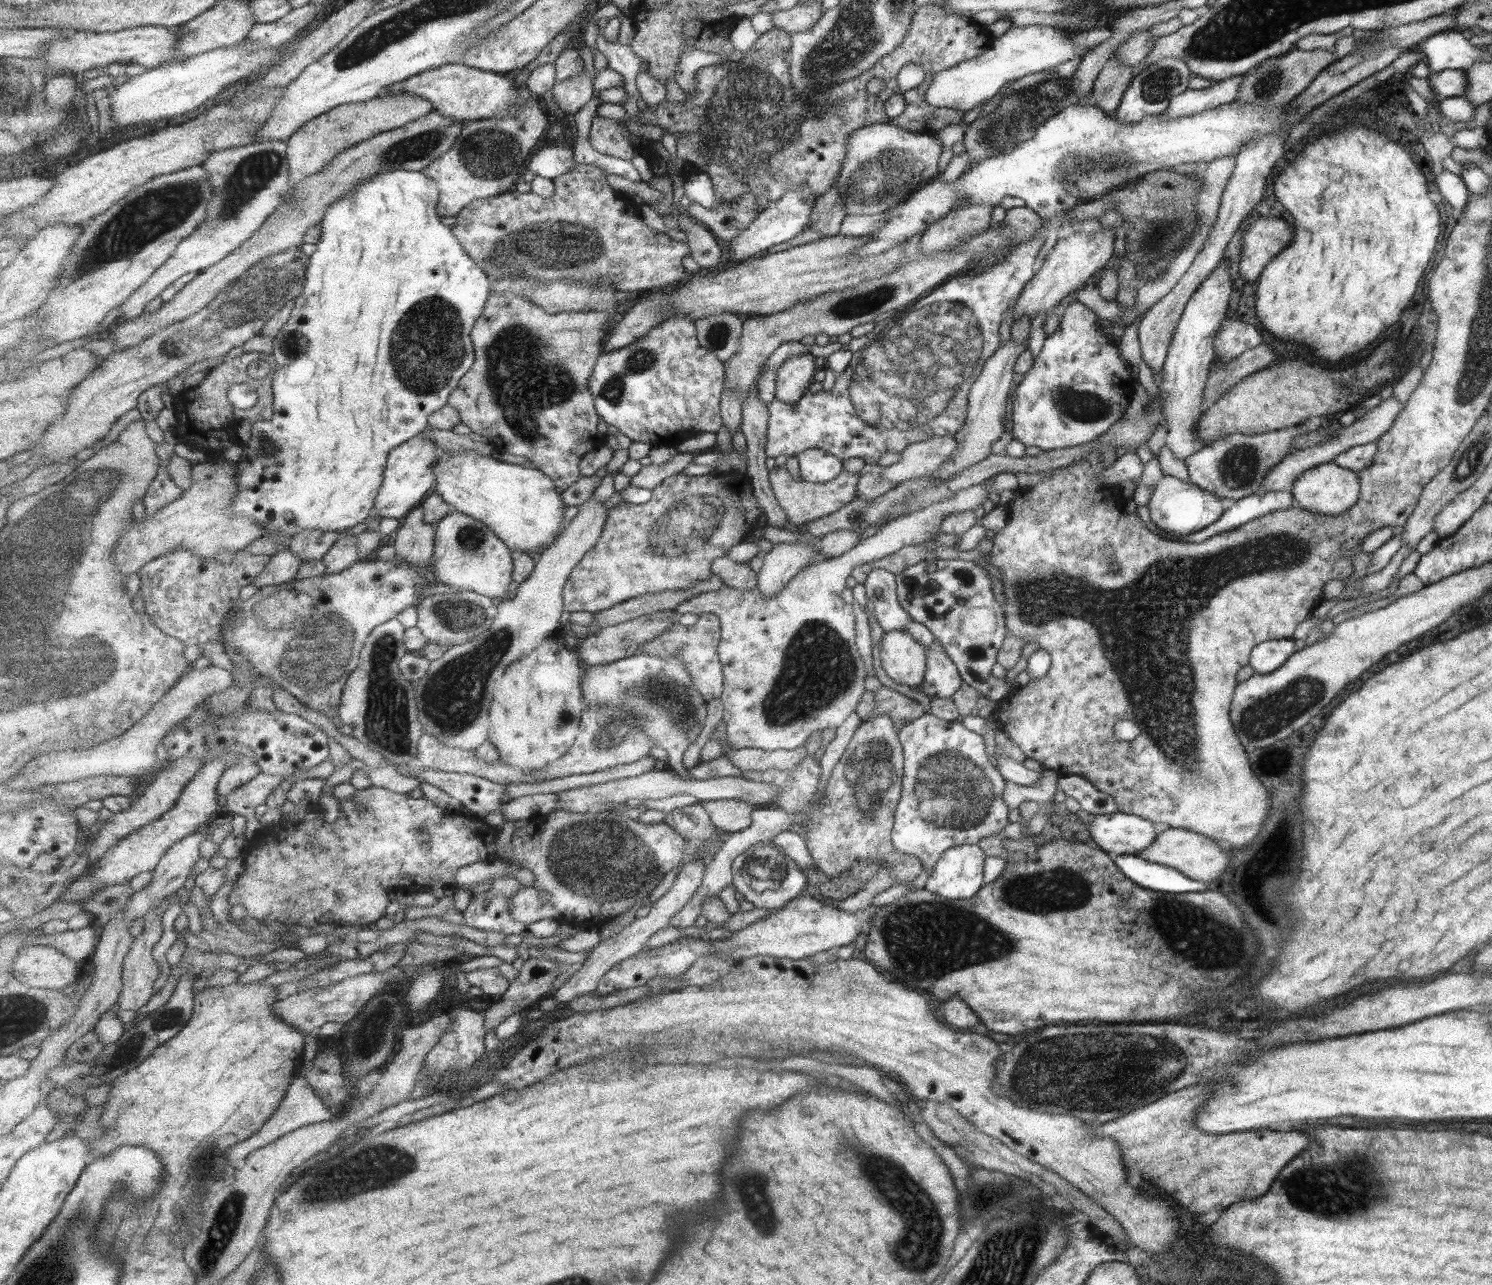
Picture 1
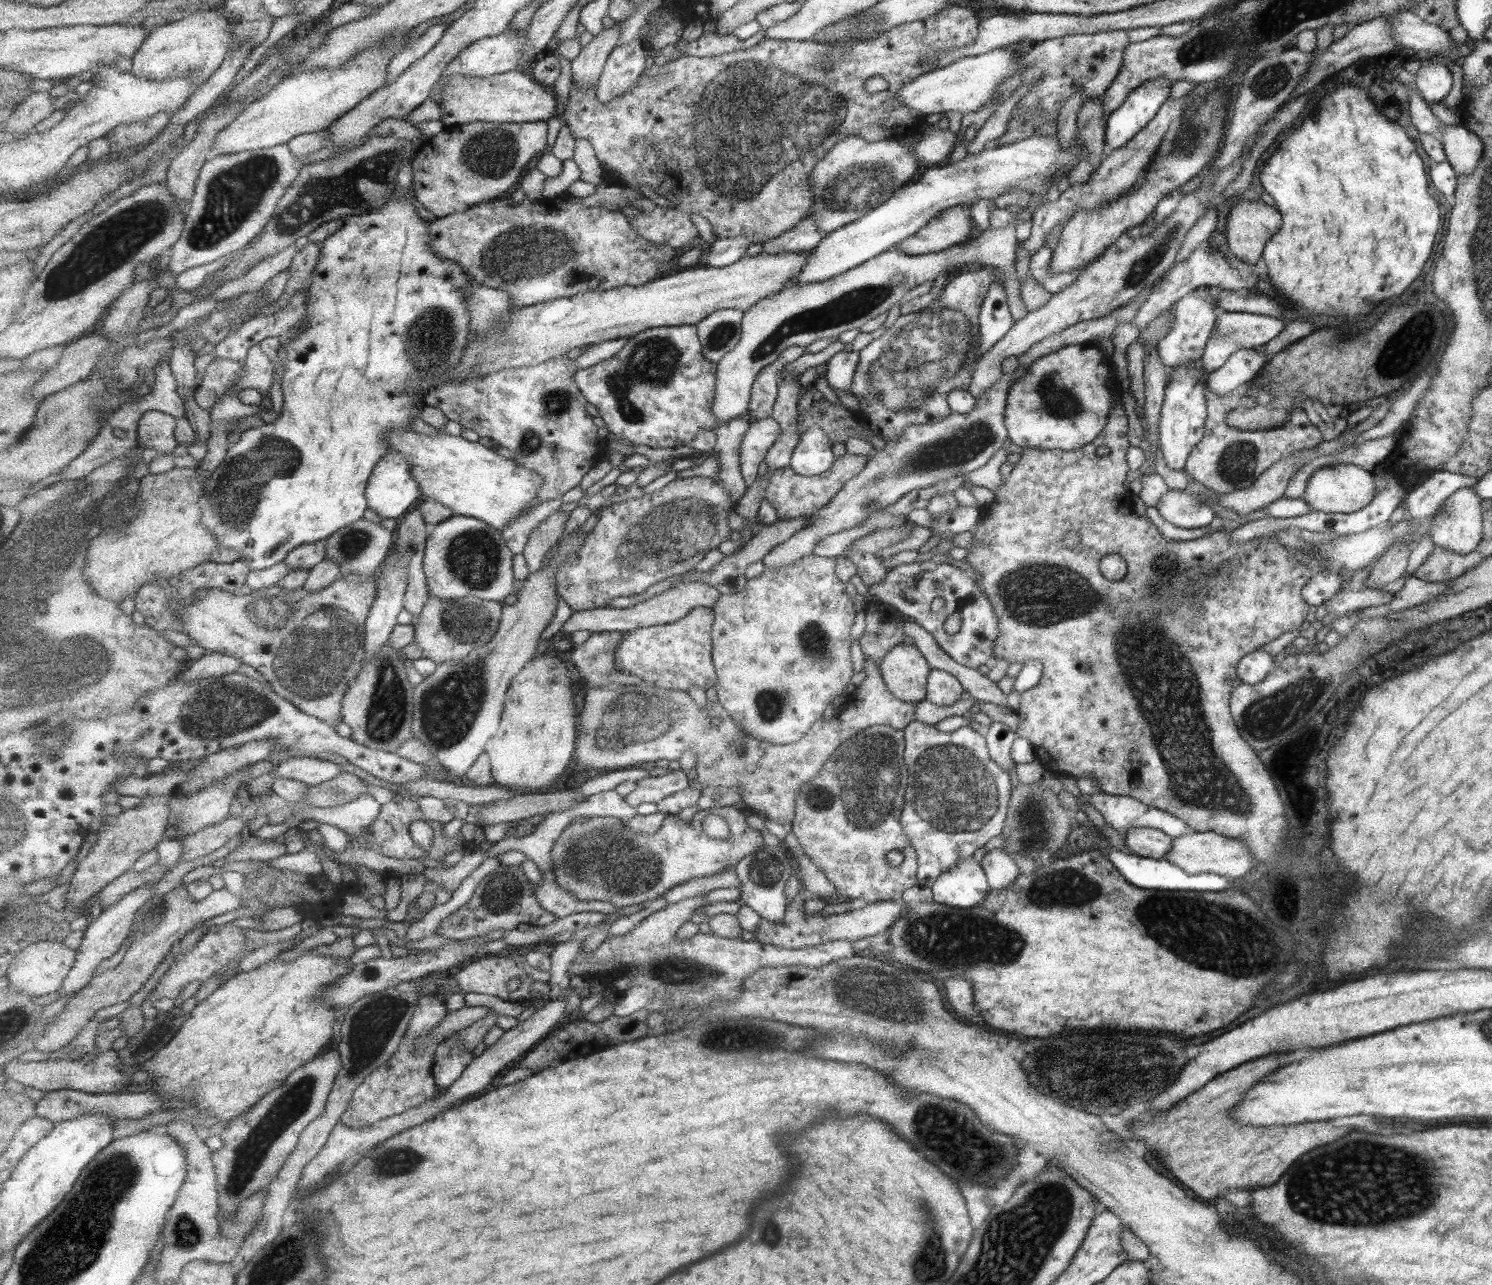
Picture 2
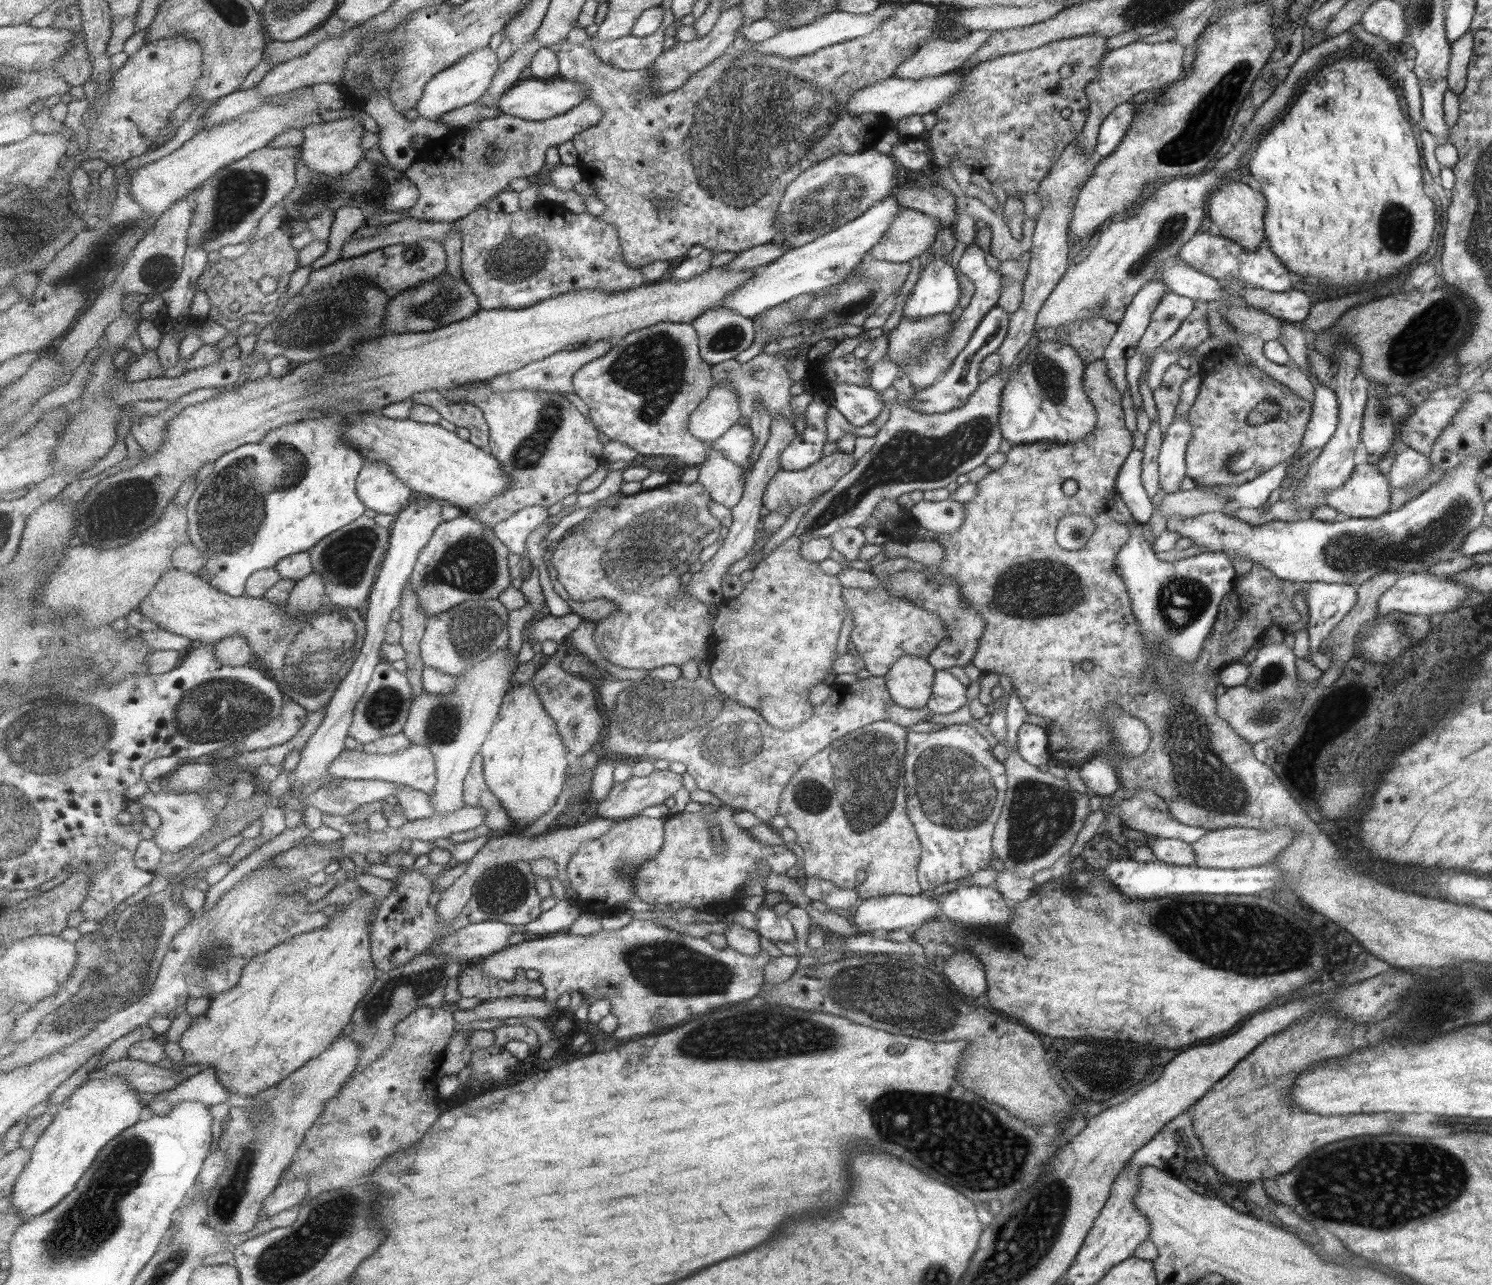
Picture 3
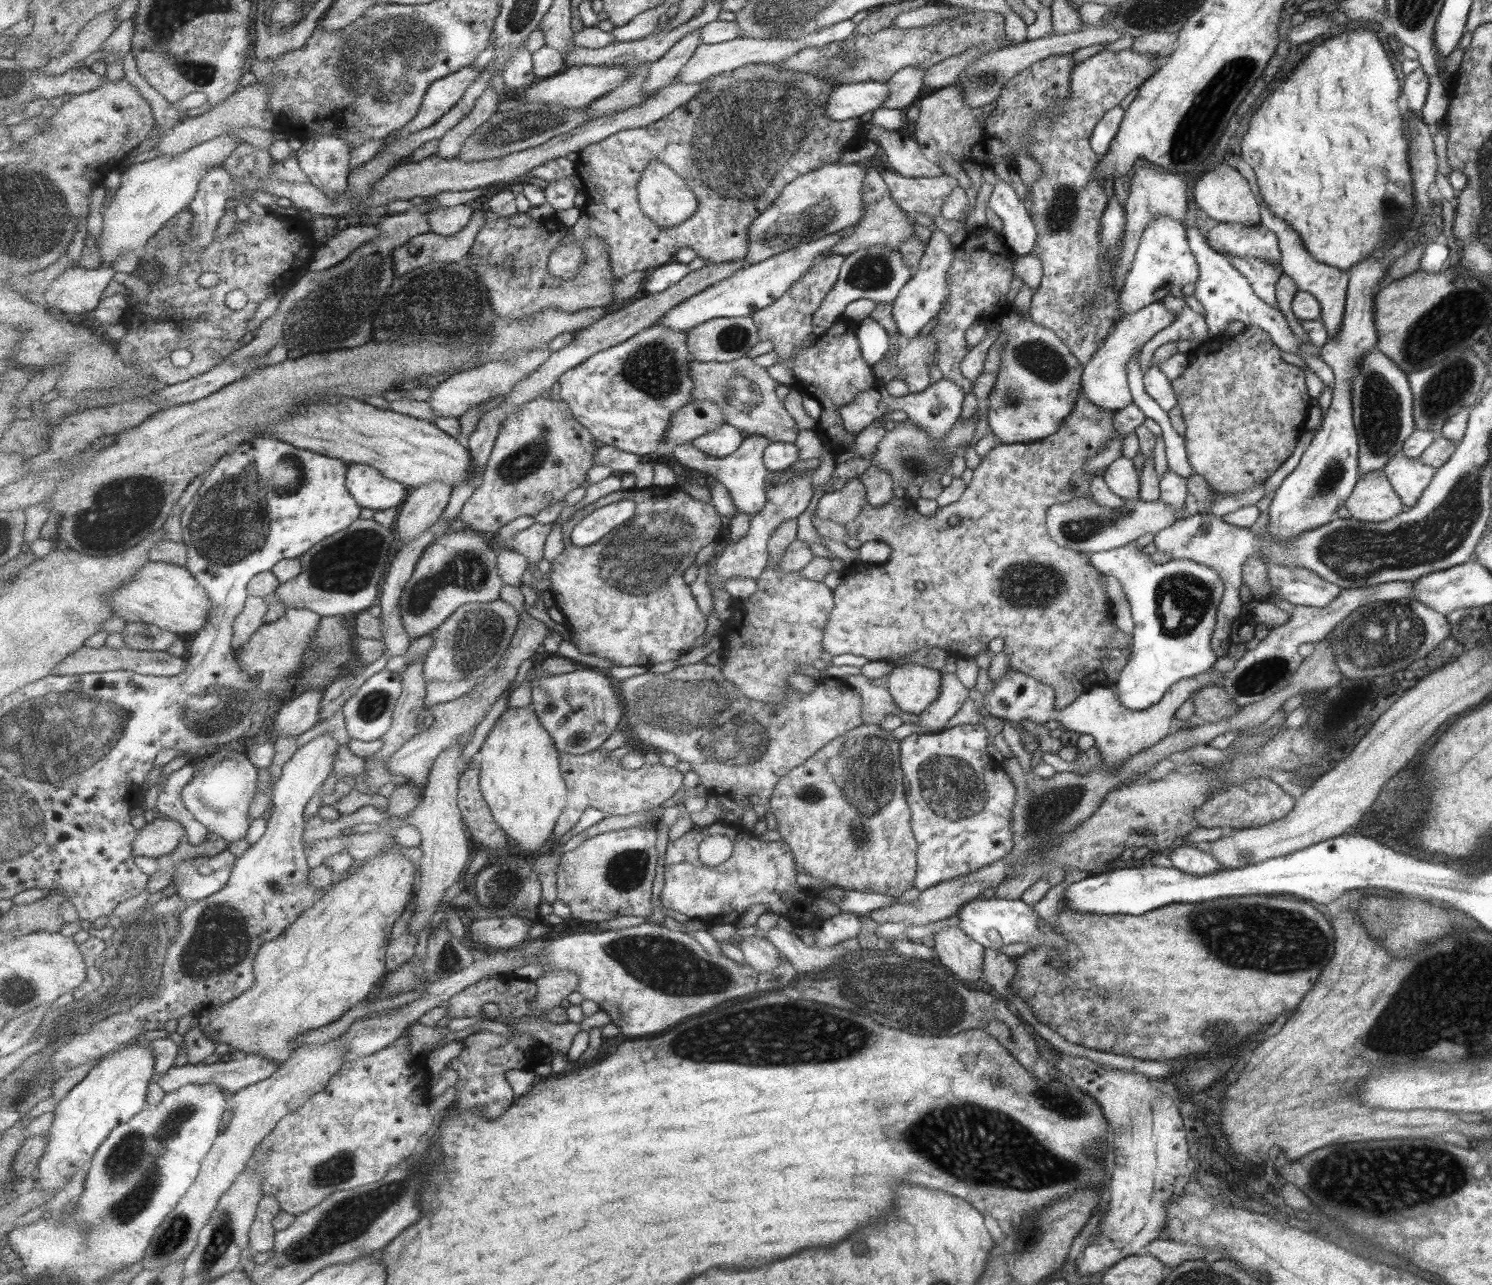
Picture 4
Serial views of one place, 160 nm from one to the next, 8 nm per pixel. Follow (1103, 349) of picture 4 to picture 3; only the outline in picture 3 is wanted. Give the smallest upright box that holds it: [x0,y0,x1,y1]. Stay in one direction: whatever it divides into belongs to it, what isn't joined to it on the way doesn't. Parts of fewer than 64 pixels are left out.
[1101,279,1167,392]

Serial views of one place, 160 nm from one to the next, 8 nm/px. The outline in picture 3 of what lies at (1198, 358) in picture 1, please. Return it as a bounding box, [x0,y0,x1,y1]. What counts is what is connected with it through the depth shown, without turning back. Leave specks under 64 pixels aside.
[1158,416,1193,493]

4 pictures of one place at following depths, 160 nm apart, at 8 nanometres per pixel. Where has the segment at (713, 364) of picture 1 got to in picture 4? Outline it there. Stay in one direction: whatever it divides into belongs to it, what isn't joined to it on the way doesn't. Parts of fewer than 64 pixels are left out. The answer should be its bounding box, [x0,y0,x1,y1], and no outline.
[558,325,771,517]

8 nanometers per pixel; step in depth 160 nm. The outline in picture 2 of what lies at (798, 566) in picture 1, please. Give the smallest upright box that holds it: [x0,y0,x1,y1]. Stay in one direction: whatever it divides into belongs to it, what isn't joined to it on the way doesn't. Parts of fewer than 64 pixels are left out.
[763,372,1013,570]

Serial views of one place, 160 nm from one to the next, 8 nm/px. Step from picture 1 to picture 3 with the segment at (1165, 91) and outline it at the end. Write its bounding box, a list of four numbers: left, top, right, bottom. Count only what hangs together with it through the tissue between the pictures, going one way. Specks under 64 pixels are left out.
[1092,101,1136,160]

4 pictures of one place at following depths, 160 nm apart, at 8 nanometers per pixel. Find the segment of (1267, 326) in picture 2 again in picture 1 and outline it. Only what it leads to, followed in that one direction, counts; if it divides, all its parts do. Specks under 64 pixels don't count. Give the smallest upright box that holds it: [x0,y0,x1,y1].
[1213,317,1262,358]

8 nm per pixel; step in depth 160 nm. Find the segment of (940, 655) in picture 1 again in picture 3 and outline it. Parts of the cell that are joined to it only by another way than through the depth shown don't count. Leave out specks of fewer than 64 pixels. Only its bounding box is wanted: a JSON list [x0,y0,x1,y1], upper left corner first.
[924,669,966,714]

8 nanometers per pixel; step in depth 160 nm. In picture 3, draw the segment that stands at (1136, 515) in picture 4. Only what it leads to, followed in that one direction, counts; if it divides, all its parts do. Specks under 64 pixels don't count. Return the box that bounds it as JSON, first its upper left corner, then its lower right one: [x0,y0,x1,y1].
[1054,487,1226,550]

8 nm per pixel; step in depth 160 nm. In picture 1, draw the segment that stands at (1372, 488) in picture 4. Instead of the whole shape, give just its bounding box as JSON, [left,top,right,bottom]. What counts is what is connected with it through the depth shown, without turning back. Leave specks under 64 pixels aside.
[1290,463,1358,515]

